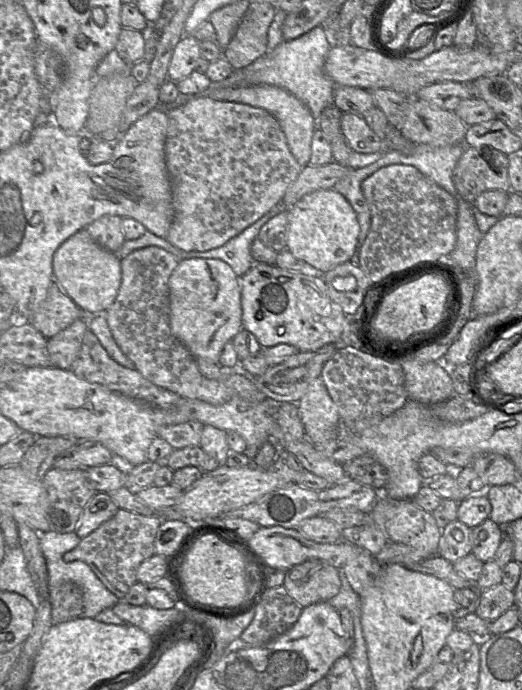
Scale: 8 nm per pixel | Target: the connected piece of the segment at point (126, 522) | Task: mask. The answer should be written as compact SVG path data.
M119 509L111 519L81 539L75 549L64 555L64 560L83 561L88 564L104 586L121 601L137 582L138 566L155 555L154 541L160 526L161 521L156 517Z

